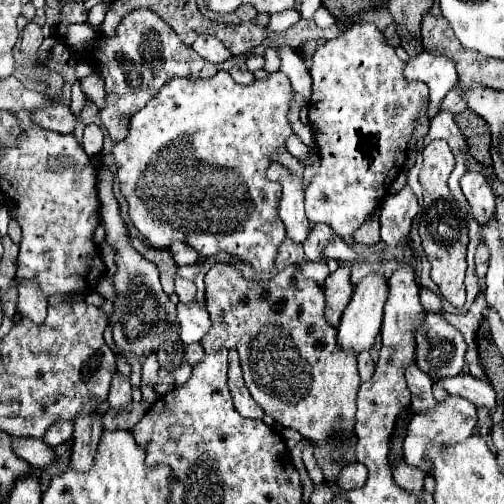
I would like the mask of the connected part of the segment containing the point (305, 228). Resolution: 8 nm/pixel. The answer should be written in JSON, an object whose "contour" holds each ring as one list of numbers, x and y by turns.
{"contour":[[288,175,280,179,282,197,278,203,278,215,286,227,286,237,294,243,304,243,310,233,310,223,304,213,304,187,302,177]]}

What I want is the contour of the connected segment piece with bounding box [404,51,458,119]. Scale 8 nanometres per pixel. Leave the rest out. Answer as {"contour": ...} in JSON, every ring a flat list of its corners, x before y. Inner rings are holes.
{"contour":[[422,51,416,57,412,57,406,63,404,77,408,81,422,81,422,83,428,85,428,89,430,89,428,117,430,119,438,113,440,101,444,99,444,95,452,87,456,87,456,83,458,83,456,67,452,65,452,61,448,57,432,55,432,53,426,53,426,51]]}

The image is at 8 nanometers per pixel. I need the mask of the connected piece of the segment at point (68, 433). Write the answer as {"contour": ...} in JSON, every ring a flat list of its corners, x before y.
{"contour":[[58,421,56,425,52,425,46,435,44,435,44,443,50,447,56,447,68,439,72,439,74,433,74,423,72,421]]}

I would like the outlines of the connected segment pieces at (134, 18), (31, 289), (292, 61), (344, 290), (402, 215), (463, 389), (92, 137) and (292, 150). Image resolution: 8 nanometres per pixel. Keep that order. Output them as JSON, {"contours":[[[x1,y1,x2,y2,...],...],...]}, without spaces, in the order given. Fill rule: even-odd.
{"contours":[[[132,11,122,19,114,37,102,35,100,27,94,29,98,31,98,37,92,45,92,57,100,75,106,79,106,107,100,109,100,119,114,141,122,141,128,135,130,117,156,97,160,87,170,79,208,79,218,73,216,65,196,55,192,47,186,47,176,37,174,29,170,29,154,11]],[[20,281,18,283,18,301,16,301,16,311,22,317,28,317,36,325,44,323,46,317,46,297,40,293,40,287,36,281]],[[288,45,280,47,278,53,280,53,280,59,282,59,280,71,288,75,294,91,300,93,304,97,304,101,308,103,310,101,310,95,312,95,312,77,308,73,306,65,304,65,302,55,296,49,290,49]],[[342,263,334,273,328,275,324,283,324,293,326,293,326,321,332,327,340,325,340,317,346,309,346,305,352,299,352,283,350,283,350,267]],[[408,185,400,193,388,195,380,207,380,241,388,247,396,247,404,241,410,235,418,211,420,205]],[[456,375,456,377,444,377,436,381,442,389,446,389,450,395,460,395,472,401,478,407,492,409,496,405,494,389,490,383,484,383,472,375]],[[86,125,84,129,84,139,82,139,82,147,84,151,92,157,98,155,102,151,102,129,98,125]],[[292,135,292,137,288,139,286,147,288,147,288,153,290,153,290,155,294,155,300,163,308,165,308,161,306,161,306,159,310,157,310,149,300,141,300,137,298,137,298,135]]]}

